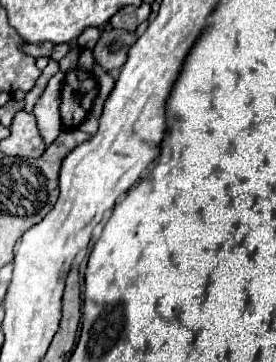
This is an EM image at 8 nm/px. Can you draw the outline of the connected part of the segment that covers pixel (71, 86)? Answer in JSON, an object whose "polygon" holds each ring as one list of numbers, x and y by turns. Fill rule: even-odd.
{"polygon":[[82,69,66,73,62,85,62,103,60,103,60,115,64,127,76,129,88,117,96,95,98,95,98,83,90,73]]}

